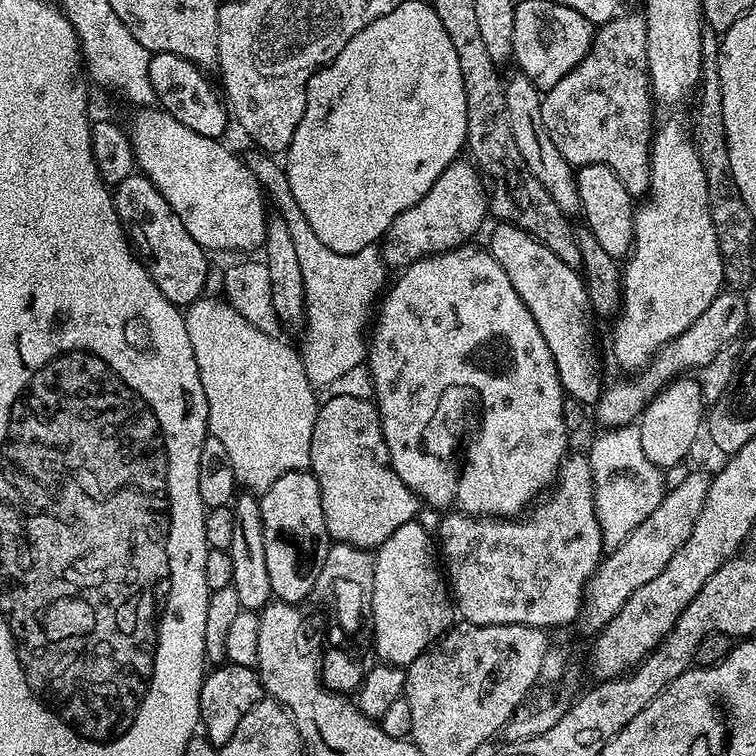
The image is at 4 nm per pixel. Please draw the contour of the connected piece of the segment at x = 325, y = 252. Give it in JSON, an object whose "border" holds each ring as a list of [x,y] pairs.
{"border":[[[252,146],[249,147],[250,150],[243,152],[242,159],[245,165],[247,165],[248,169],[251,170],[251,173],[254,174],[257,181],[260,182],[261,189],[265,192],[265,195],[275,204],[277,208],[277,213],[281,218],[286,222],[286,226],[288,226],[290,230],[290,235],[292,237],[293,245],[295,245],[295,253],[297,253],[297,259],[299,261],[302,280],[304,282],[304,292],[305,292],[305,306],[306,306],[306,314],[304,321],[304,338],[302,340],[302,346],[300,345],[300,353],[301,360],[303,362],[303,369],[306,370],[306,378],[310,382],[312,388],[314,390],[321,390],[320,388],[326,388],[330,384],[338,381],[340,378],[344,377],[346,374],[350,373],[359,363],[360,365],[365,361],[366,358],[366,336],[363,336],[362,330],[366,324],[366,320],[368,318],[368,314],[370,312],[370,308],[374,306],[375,300],[379,297],[381,290],[385,287],[384,280],[386,278],[386,274],[388,274],[387,267],[385,265],[384,260],[380,256],[380,250],[377,245],[372,245],[370,247],[363,247],[362,250],[356,251],[352,255],[340,255],[334,250],[330,250],[328,246],[323,245],[321,241],[319,241],[318,236],[314,234],[314,230],[310,228],[310,224],[306,222],[305,215],[302,214],[302,210],[298,207],[298,202],[294,199],[293,191],[290,188],[289,178],[287,174],[287,169],[280,163],[280,165],[275,161],[277,160],[273,155],[270,155],[267,152],[263,152],[260,149]]]}

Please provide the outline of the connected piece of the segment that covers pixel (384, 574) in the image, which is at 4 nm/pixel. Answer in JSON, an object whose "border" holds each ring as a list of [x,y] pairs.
{"border":[[[413,522],[398,526],[380,548],[375,549],[376,565],[374,566],[374,594],[370,613],[370,628],[376,639],[376,652],[386,664],[407,666],[431,648],[454,624],[454,601],[446,583],[445,573],[438,563],[438,552],[434,547],[433,537],[420,524]]]}

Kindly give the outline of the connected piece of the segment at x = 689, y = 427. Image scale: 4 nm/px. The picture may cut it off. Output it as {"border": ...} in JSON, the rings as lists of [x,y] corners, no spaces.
{"border":[[[684,374],[660,389],[660,393],[647,404],[638,421],[641,430],[642,454],[661,470],[689,459],[688,451],[702,436],[706,424],[706,405],[699,379]]]}

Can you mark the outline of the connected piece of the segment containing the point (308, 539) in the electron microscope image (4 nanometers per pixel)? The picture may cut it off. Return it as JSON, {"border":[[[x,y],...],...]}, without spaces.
{"border":[[[311,470],[282,474],[274,486],[270,486],[259,497],[262,510],[262,530],[266,542],[266,571],[270,573],[272,595],[277,601],[299,605],[309,595],[315,593],[318,574],[322,574],[322,566],[326,562],[326,554],[330,547],[330,537],[326,530],[326,518],[322,514],[322,490],[318,490],[318,482]]]}

